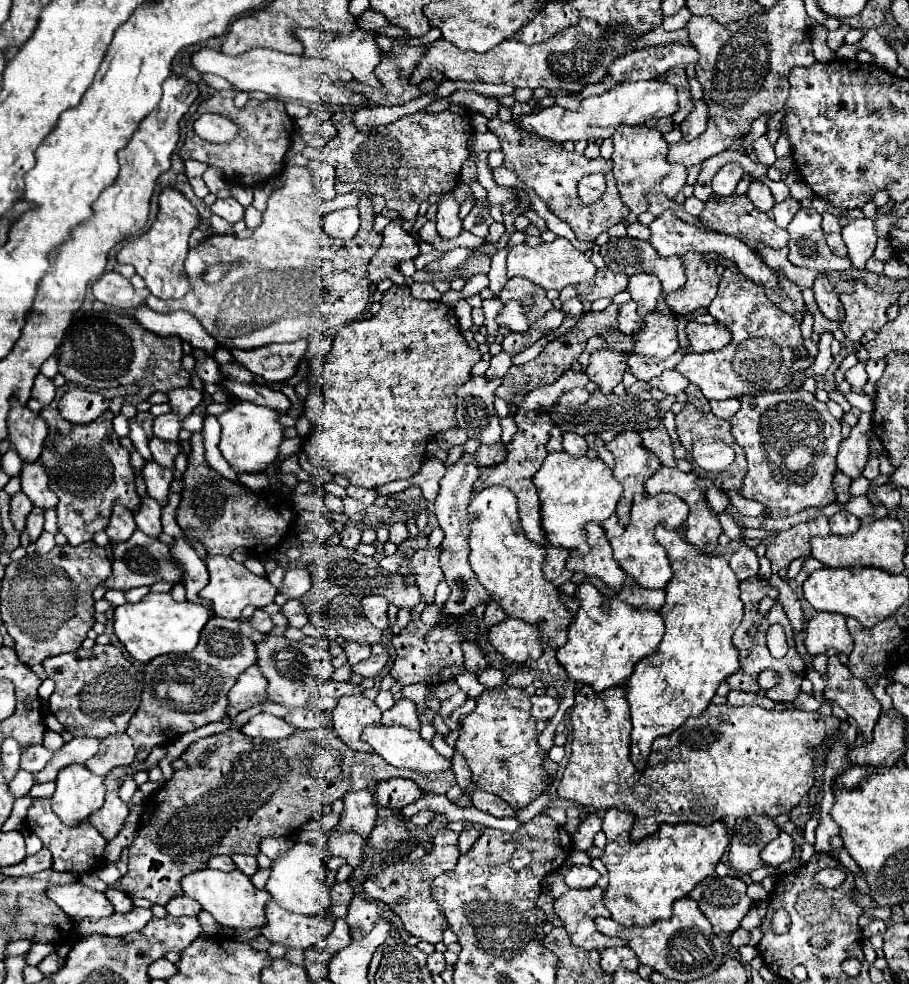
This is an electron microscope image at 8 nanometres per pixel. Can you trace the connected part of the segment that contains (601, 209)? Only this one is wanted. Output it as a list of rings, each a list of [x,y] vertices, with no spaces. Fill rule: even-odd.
[[[493,117],[489,121],[489,131],[499,135],[501,151],[505,155],[503,167],[513,171],[527,189],[533,189],[547,203],[551,213],[555,213],[559,219],[567,221],[579,241],[595,241],[599,233],[607,231],[609,227],[613,227],[627,215],[627,207],[621,203],[621,199],[617,195],[611,159],[609,161],[603,157],[587,159],[585,155],[579,155],[575,151],[569,153],[563,149],[563,145],[543,139],[541,135],[535,135],[529,131],[521,131],[521,127],[517,127],[515,123],[503,123],[499,117]],[[597,171],[605,173],[607,191],[603,193],[603,197],[599,201],[585,207],[579,201],[577,183],[581,181],[581,177],[585,177],[589,173],[597,173]]]

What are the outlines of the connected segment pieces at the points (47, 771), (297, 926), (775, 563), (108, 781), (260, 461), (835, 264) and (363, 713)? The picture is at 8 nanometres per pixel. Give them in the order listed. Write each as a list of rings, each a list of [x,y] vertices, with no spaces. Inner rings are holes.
[[[71,739],[69,743],[65,743],[59,751],[53,753],[53,757],[49,759],[49,763],[45,765],[43,771],[33,773],[33,781],[35,783],[47,783],[47,781],[55,781],[57,773],[67,767],[67,765],[83,765],[87,759],[91,759],[97,751],[99,751],[99,743],[101,739]]]
[[[271,899],[267,905],[267,925],[261,929],[261,935],[271,943],[305,951],[321,941],[331,929],[333,919],[293,915]]]
[[[820,515],[811,521],[795,525],[779,535],[773,535],[771,543],[767,545],[767,559],[771,561],[772,573],[777,574],[795,559],[811,557],[811,539],[829,533],[829,519]]]
[[[111,775],[105,777],[105,789],[105,805],[101,807],[101,811],[97,811],[97,815],[89,817],[89,823],[97,827],[105,841],[111,841],[125,825],[129,807],[119,799],[119,783]]]
[[[235,401],[235,405],[229,411],[217,417],[223,427],[219,449],[233,471],[261,473],[267,469],[267,465],[277,457],[279,445],[283,441],[283,427],[279,425],[279,417],[281,417],[279,411],[265,409],[249,401]]]
[[[799,209],[787,227],[789,239],[789,261],[793,265],[817,269],[817,271],[849,271],[845,257],[833,255],[829,249],[821,249],[825,233],[821,231],[821,215],[815,209]]]
[[[341,697],[333,711],[333,729],[337,737],[351,749],[371,753],[373,749],[361,741],[361,733],[367,725],[381,725],[381,709],[367,697]]]

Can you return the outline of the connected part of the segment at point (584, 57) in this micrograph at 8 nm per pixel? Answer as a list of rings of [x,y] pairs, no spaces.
[[[581,19],[577,25],[557,33],[555,37],[537,43],[537,45],[525,45],[517,39],[509,39],[499,43],[495,49],[487,53],[473,53],[457,49],[453,43],[439,39],[429,49],[427,55],[423,55],[421,63],[411,75],[411,83],[425,81],[433,71],[441,71],[447,79],[453,81],[481,81],[481,83],[505,83],[511,87],[545,87],[545,89],[559,89],[567,93],[577,93],[585,85],[599,83],[607,73],[609,65],[623,57],[627,51],[637,49],[637,43],[641,37],[629,37],[631,33],[625,31],[625,27],[601,27],[593,19]]]

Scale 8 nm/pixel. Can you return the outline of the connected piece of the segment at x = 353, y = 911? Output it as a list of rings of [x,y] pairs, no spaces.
[[[355,895],[349,905],[349,915],[345,919],[351,927],[353,941],[363,939],[373,929],[377,919],[379,919],[379,907],[373,901],[367,901],[367,899],[361,899],[359,895]]]

